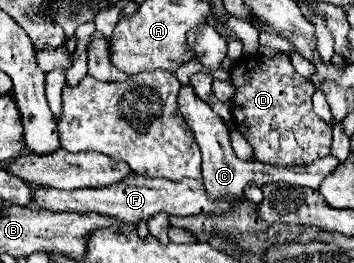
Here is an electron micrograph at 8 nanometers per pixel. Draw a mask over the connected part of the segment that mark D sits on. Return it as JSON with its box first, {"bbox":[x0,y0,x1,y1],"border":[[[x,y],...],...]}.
{"bbox":[230,54,332,166],"border":[[[288,54],[242,56],[230,70],[230,80],[238,88],[232,100],[232,116],[238,130],[254,148],[254,158],[264,164],[298,166],[312,164],[330,154],[332,128],[314,114],[312,94],[314,84],[302,78]]]}

